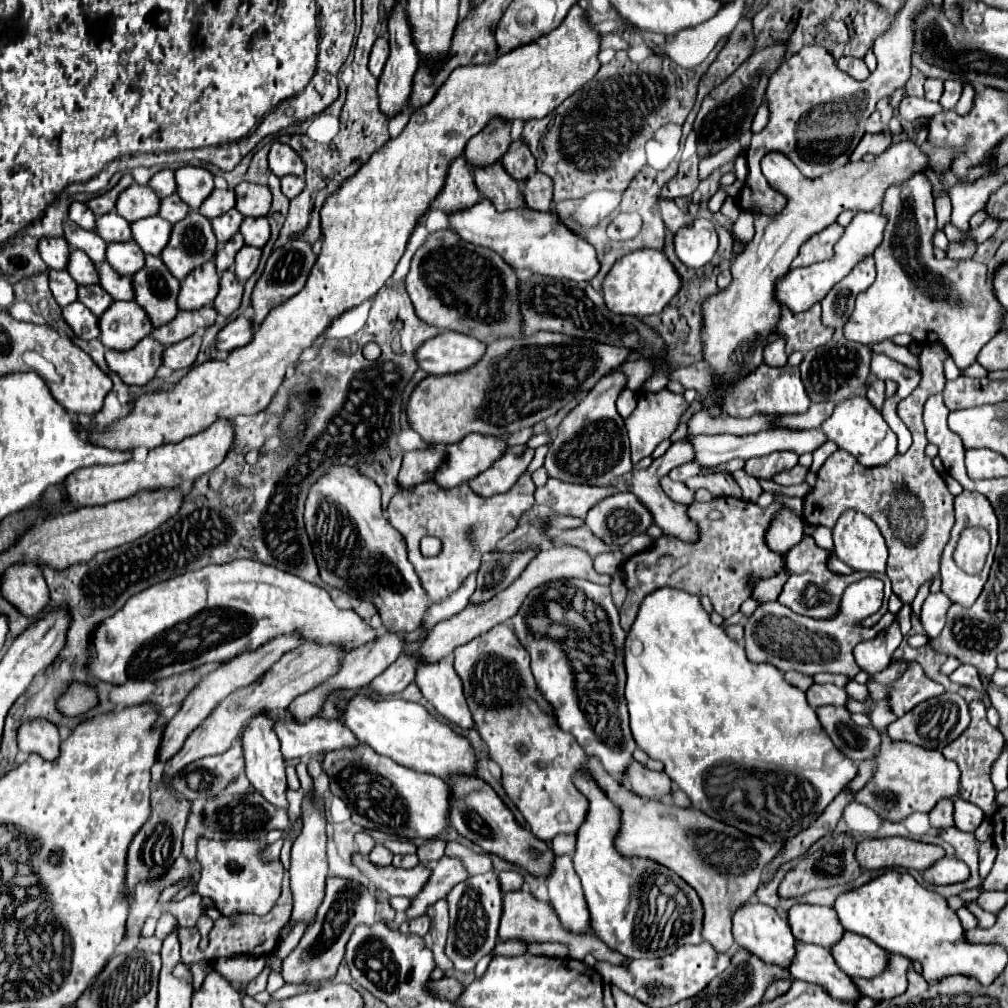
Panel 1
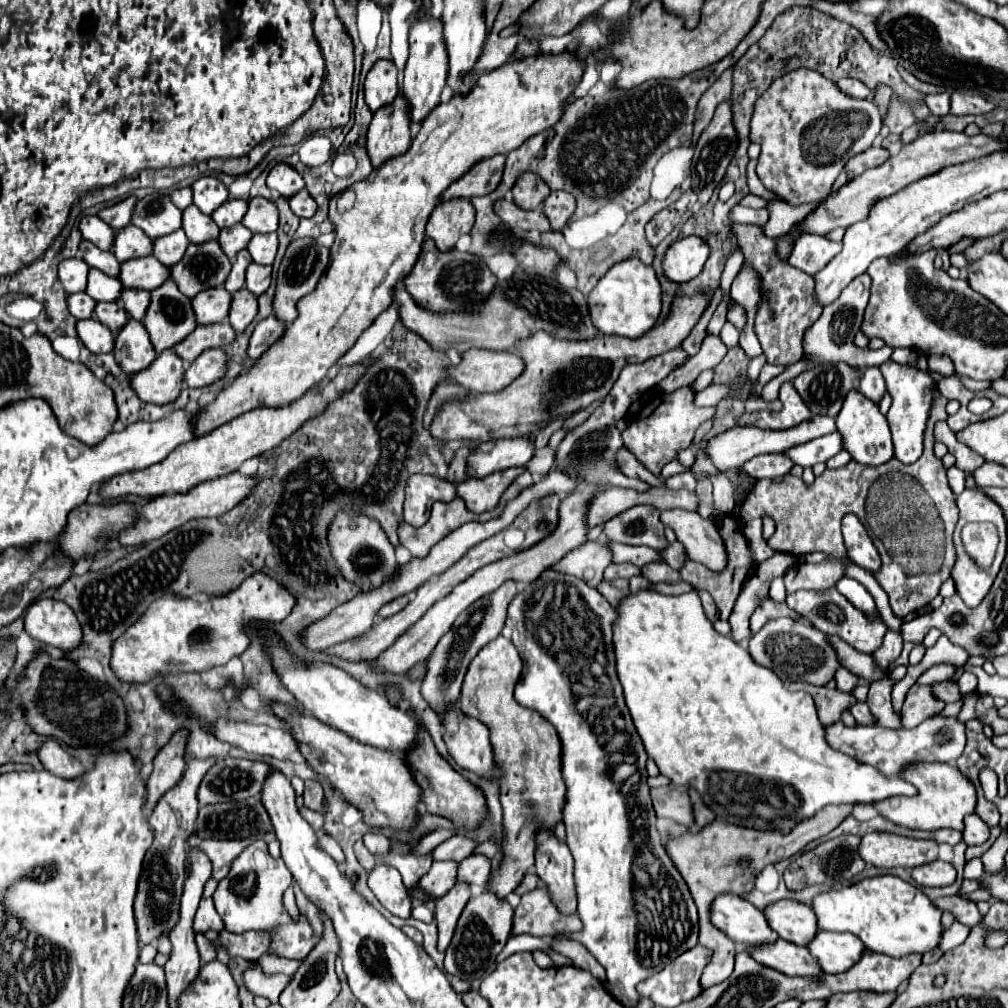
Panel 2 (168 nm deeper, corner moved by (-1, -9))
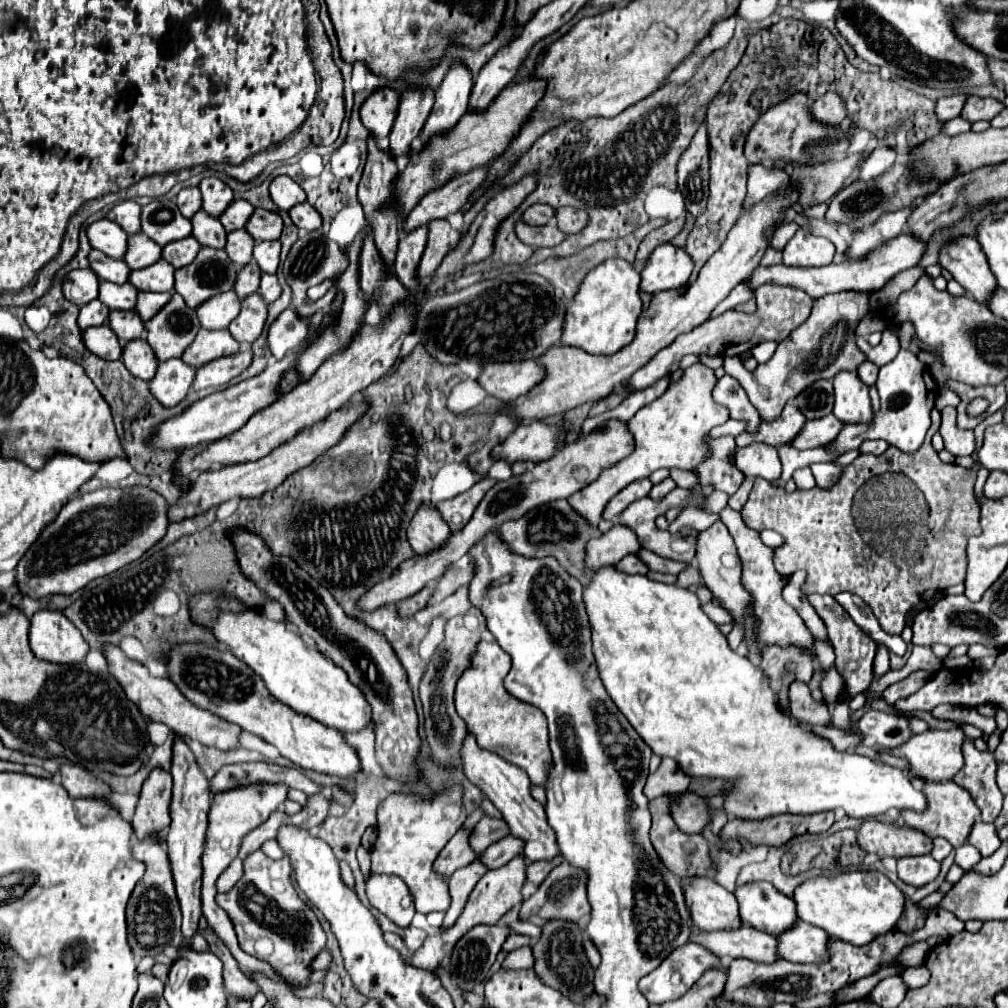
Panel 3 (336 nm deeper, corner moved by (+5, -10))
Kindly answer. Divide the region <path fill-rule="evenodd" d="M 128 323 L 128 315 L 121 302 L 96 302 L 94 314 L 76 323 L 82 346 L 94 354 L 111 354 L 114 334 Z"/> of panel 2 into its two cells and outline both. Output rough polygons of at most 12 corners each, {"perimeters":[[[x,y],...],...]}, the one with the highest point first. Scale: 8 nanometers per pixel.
{"perimeters":[[[120,301],[96,302],[92,316],[113,334],[128,323]],[[91,316],[76,323],[82,346],[111,354],[114,334]]]}

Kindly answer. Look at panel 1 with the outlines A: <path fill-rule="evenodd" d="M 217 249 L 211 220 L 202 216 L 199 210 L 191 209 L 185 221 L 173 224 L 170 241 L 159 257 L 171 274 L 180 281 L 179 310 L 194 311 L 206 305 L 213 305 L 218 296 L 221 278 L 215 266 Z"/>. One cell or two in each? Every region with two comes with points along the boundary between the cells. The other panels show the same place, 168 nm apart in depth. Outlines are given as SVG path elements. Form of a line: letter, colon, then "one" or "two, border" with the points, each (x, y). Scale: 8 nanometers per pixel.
A: two, border (214, 261), (206, 261), (188, 273), (180, 283)

